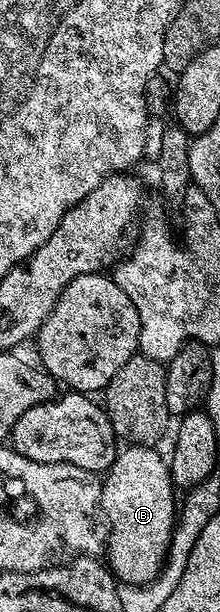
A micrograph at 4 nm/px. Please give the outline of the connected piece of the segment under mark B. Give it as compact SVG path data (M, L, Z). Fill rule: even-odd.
M126 445L115 454L112 465L104 472L101 480L102 501L100 515L110 522L110 536L104 539L104 559L110 568L111 575L119 584L140 587L154 582L162 572L166 561L166 552L170 550L170 538L176 522L176 486L170 474L170 464L150 445Z

